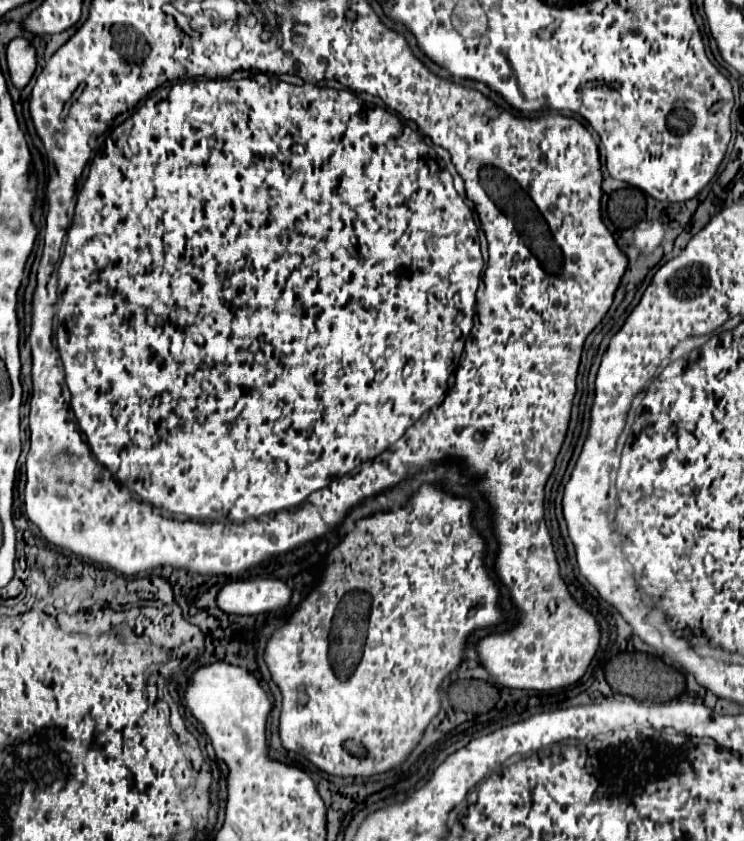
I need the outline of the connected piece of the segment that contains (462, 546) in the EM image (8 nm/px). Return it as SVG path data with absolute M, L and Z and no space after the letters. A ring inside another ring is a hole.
M422 485L420 491L412 497L412 501L404 509L393 509L374 515L368 519L357 522L350 531L347 531L344 541L330 551L328 555L328 567L324 573L324 579L316 593L312 593L308 599L304 599L298 607L298 611L292 615L292 619L272 635L266 646L266 663L272 673L272 681L282 691L282 713L280 713L280 739L284 749L302 753L310 763L314 763L318 769L330 773L330 775L374 775L384 773L396 765L400 765L414 745L420 741L420 735L424 733L424 727L430 723L430 719L440 709L440 683L450 675L462 661L462 649L468 639L468 635L480 627L490 627L502 621L502 613L496 607L496 587L490 579L482 557L484 557L484 541L482 537L470 527L470 509L472 505L464 499L456 499L448 493L444 493L436 485ZM428 509L434 509L434 521L428 517Z

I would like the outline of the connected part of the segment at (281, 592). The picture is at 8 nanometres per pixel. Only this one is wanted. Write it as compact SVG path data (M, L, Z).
M254 579L226 585L218 595L218 607L236 615L260 615L290 603L292 591L278 579Z

